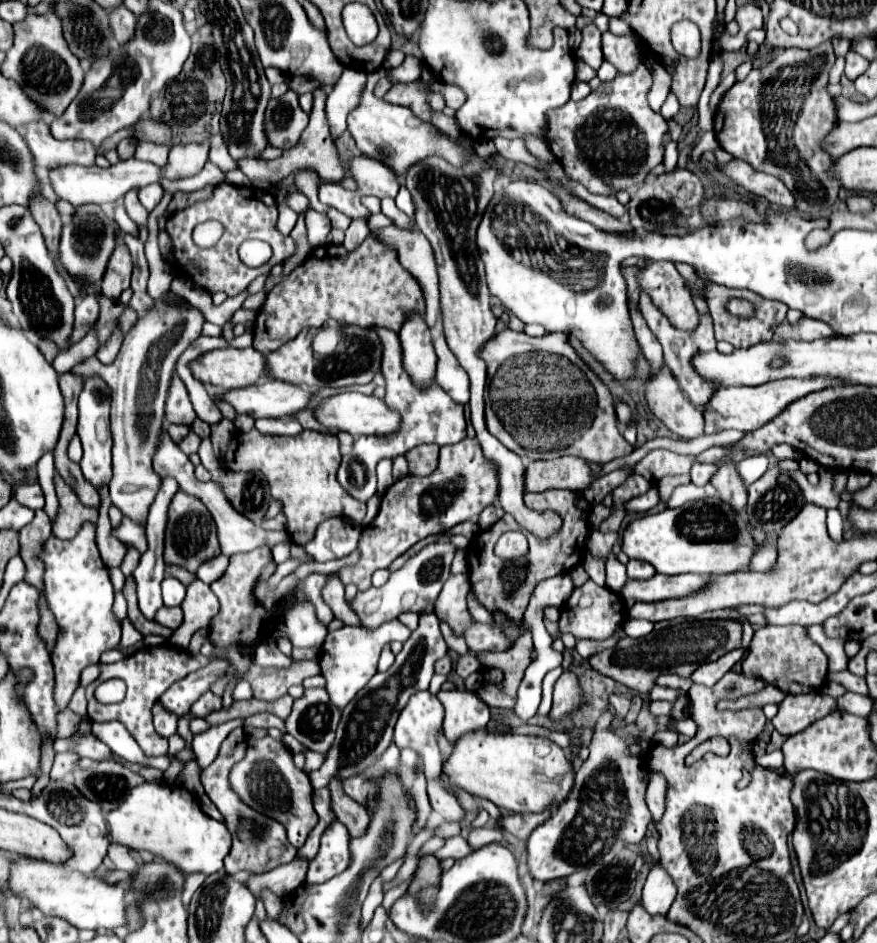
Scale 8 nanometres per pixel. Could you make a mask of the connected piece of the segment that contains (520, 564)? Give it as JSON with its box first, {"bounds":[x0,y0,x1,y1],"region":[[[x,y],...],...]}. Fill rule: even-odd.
{"bounds":[469,489,591,621],"region":[[[551,489],[551,491],[543,491],[543,493],[525,493],[525,503],[529,508],[537,511],[555,509],[563,517],[561,531],[553,539],[549,539],[547,543],[541,543],[537,537],[533,537],[525,529],[521,529],[519,523],[511,515],[505,515],[491,529],[485,529],[479,535],[475,535],[471,545],[469,545],[469,561],[471,561],[469,579],[471,579],[471,587],[477,595],[477,599],[491,613],[501,609],[513,621],[523,619],[523,611],[527,609],[529,597],[531,597],[531,593],[533,593],[533,589],[539,581],[543,581],[547,577],[553,577],[553,575],[559,575],[567,569],[573,569],[579,563],[579,553],[581,553],[581,547],[585,547],[585,539],[587,539],[587,531],[589,531],[591,503],[587,503],[575,491],[553,491]],[[509,529],[523,531],[529,539],[529,555],[525,555],[519,561],[501,561],[493,553],[493,547],[495,547],[497,539]]]}

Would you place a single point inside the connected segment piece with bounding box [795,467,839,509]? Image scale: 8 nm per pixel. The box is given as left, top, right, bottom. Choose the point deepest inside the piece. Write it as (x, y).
(822, 494)

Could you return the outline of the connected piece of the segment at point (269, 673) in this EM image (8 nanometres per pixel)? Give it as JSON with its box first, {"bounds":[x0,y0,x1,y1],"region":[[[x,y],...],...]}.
{"bounds":[243,661,321,701],"region":[[[295,661],[288,668],[261,667],[251,665],[249,671],[243,675],[253,687],[253,697],[263,701],[279,699],[287,693],[293,685],[302,684],[305,678],[321,673],[320,665],[315,661]]]}

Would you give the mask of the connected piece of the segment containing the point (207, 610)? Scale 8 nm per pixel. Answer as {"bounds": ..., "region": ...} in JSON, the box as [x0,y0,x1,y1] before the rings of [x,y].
{"bounds":[169,579,219,649],"region":[[[197,579],[187,587],[187,597],[181,603],[181,609],[185,613],[185,621],[179,629],[173,631],[169,641],[179,649],[187,649],[191,635],[197,629],[207,629],[211,625],[211,619],[219,613],[219,599],[209,585]]]}

